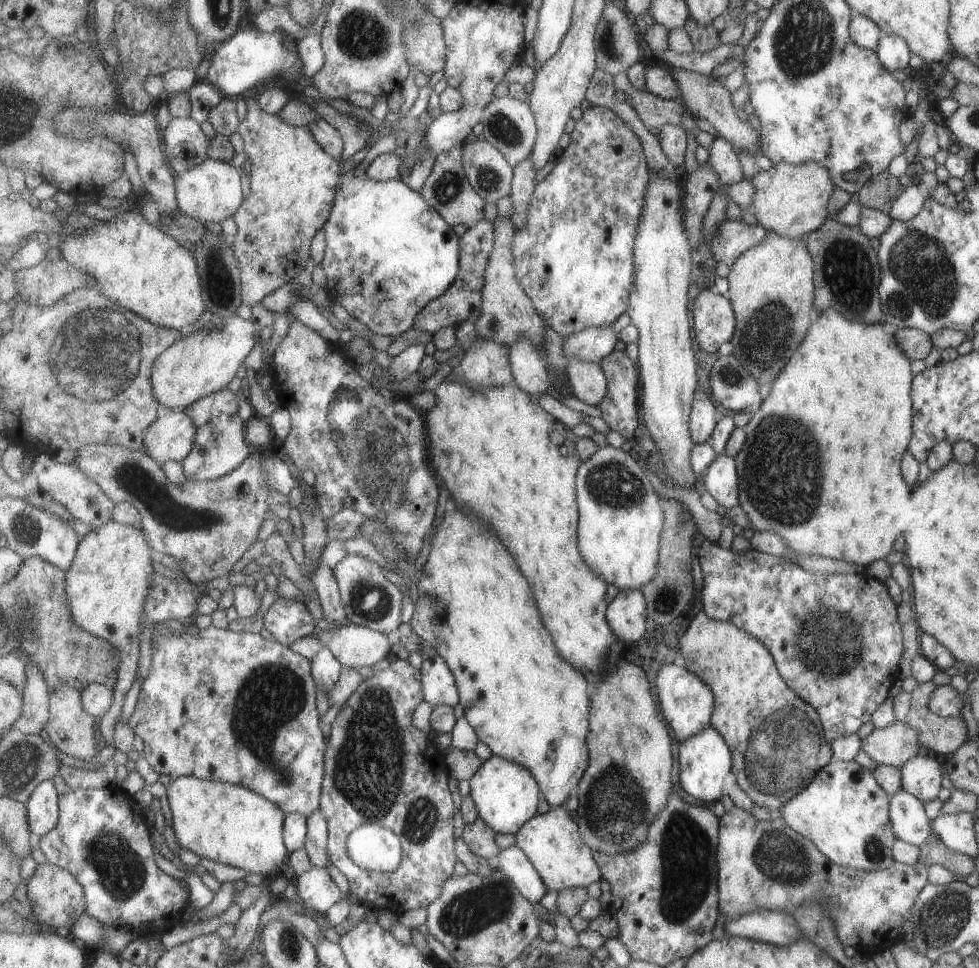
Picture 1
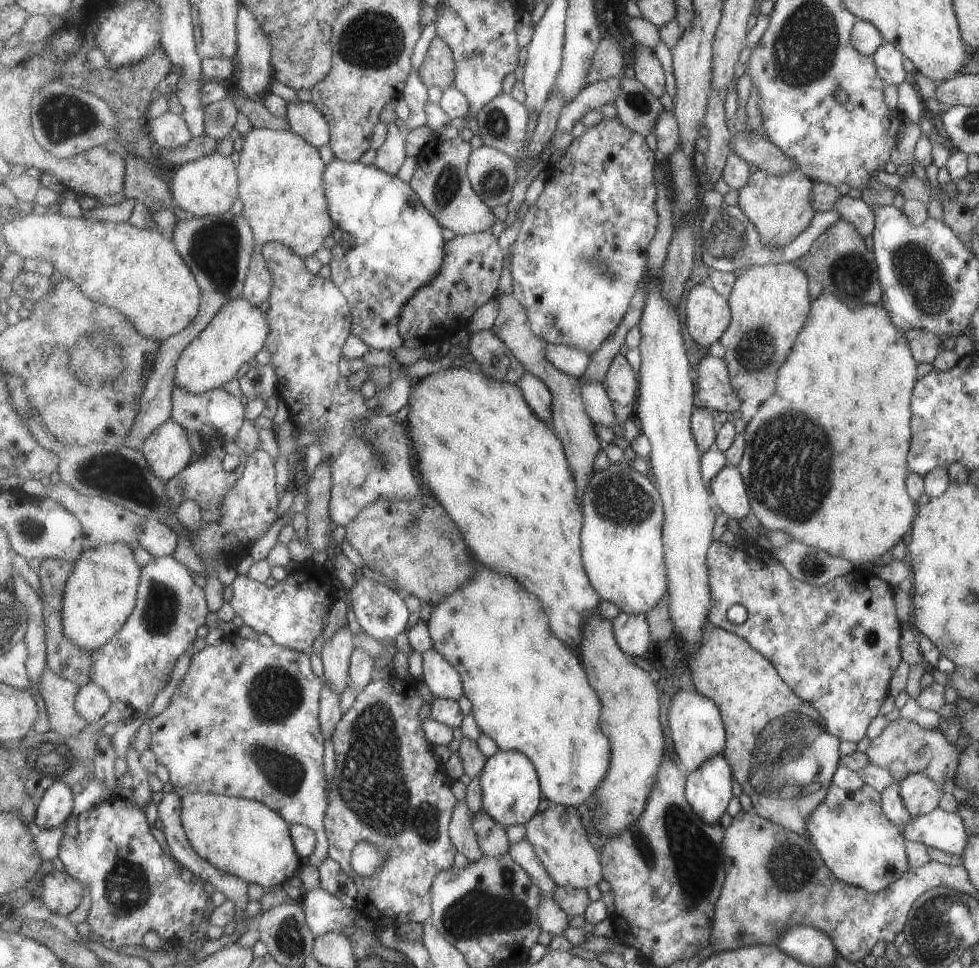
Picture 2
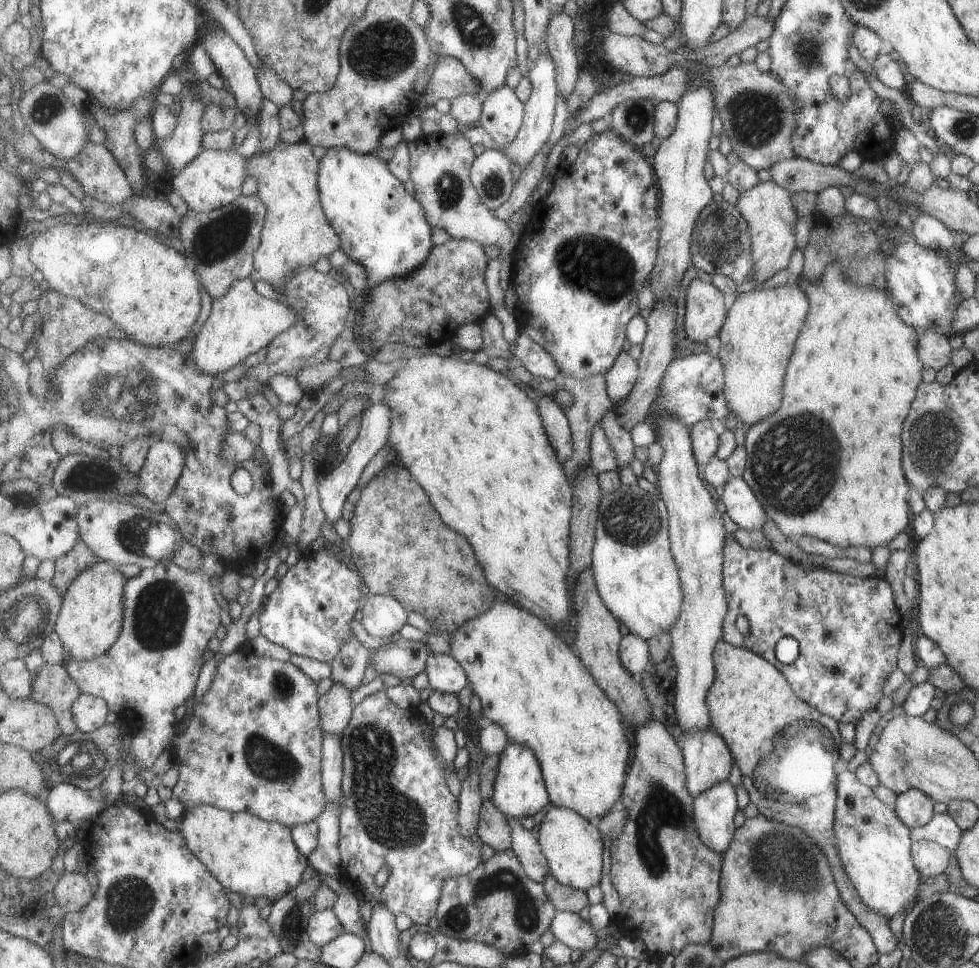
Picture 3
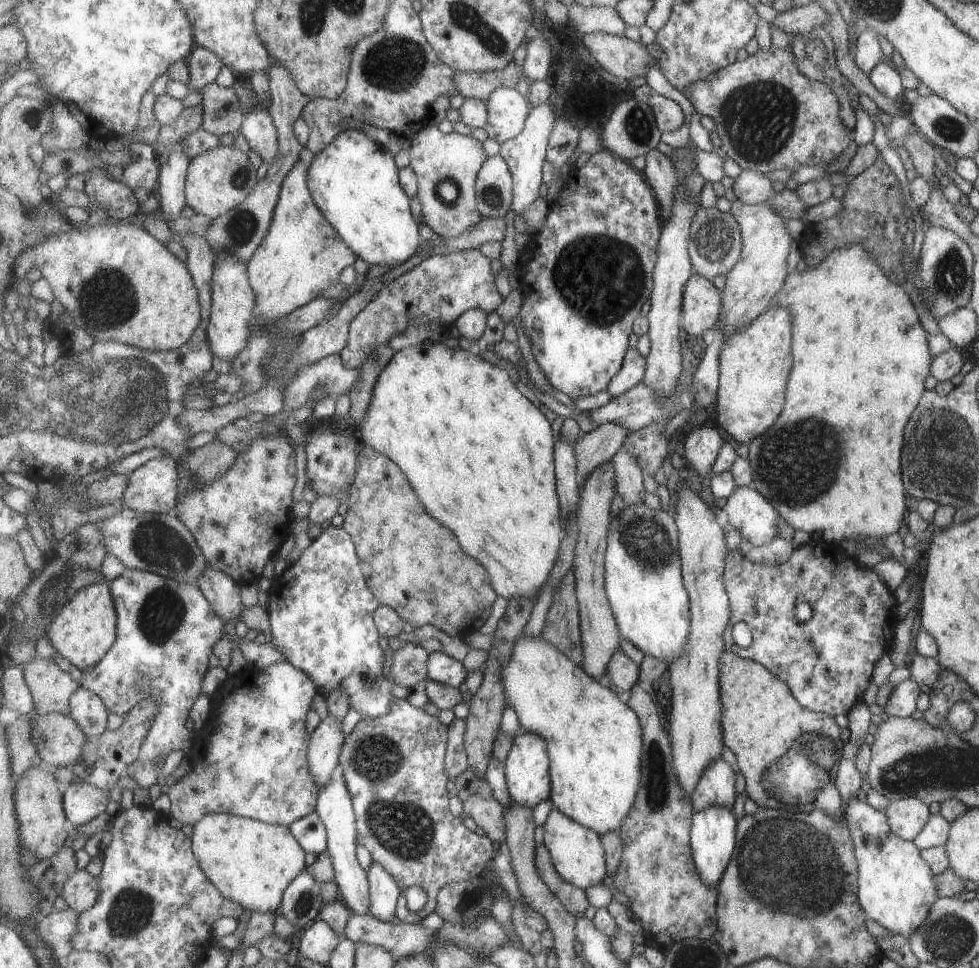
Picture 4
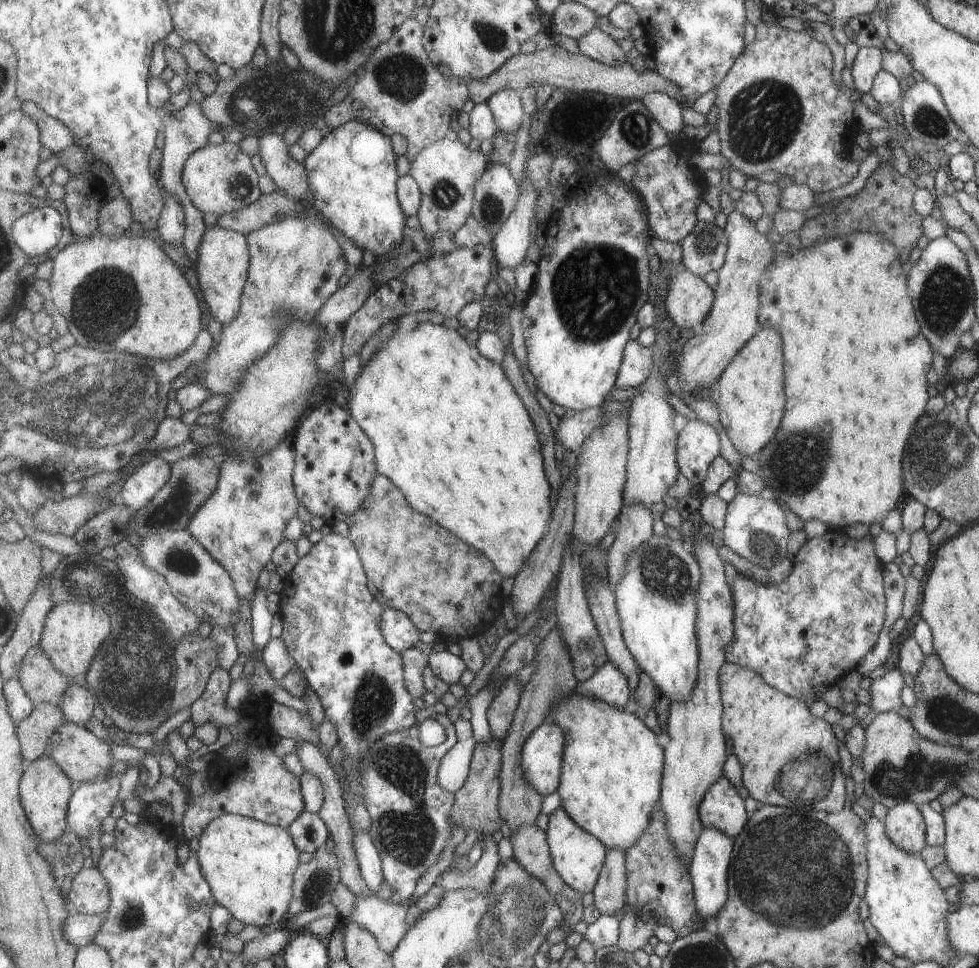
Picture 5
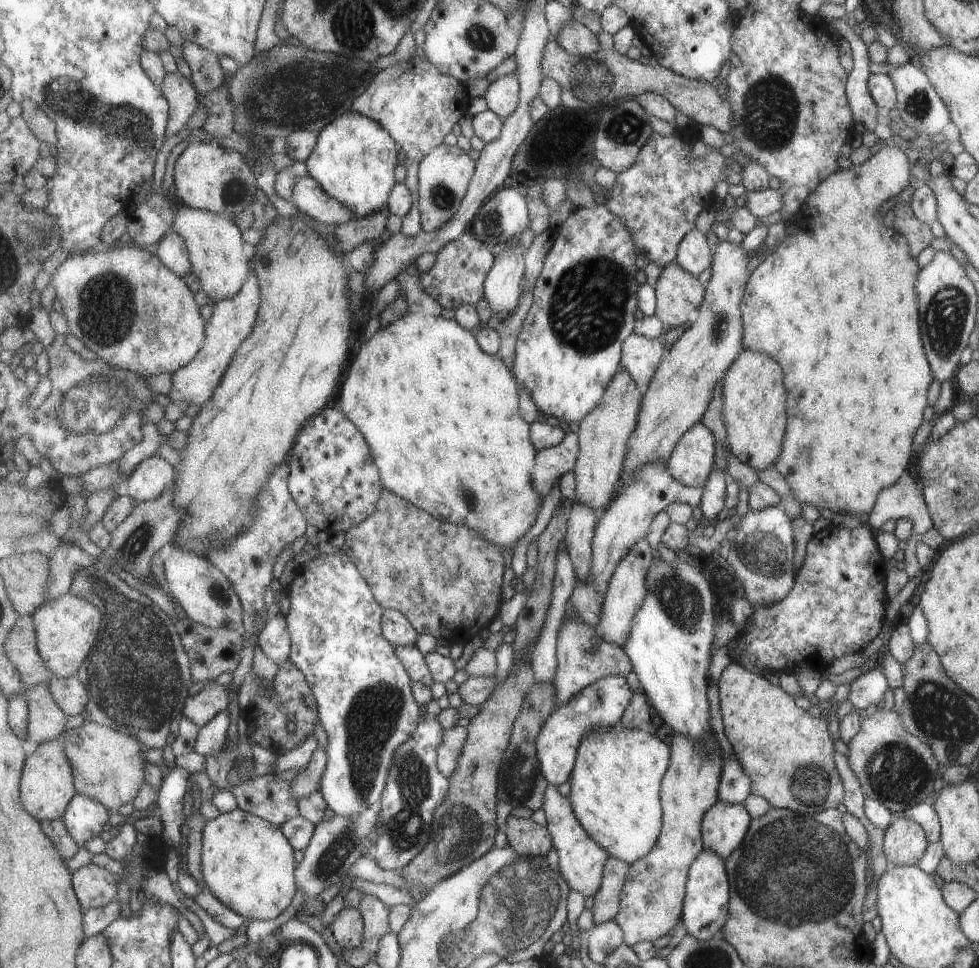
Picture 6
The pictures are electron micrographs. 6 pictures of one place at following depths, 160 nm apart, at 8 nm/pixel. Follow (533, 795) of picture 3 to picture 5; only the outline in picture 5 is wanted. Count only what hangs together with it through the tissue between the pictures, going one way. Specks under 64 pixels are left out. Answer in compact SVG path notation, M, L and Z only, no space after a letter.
M551 719L546 720L539 728L536 728L525 743L522 765L526 779L528 784L533 785L536 791L544 797L560 788L565 749L566 732Z

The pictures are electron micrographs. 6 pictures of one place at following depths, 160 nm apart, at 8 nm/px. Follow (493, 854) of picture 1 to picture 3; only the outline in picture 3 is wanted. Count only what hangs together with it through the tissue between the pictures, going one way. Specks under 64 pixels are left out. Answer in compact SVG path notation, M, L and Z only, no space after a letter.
M484 800L481 814L479 814L479 834L483 843L491 846L495 852L503 852L512 849L513 846L513 828L507 822L507 815L500 810L499 806L491 800Z

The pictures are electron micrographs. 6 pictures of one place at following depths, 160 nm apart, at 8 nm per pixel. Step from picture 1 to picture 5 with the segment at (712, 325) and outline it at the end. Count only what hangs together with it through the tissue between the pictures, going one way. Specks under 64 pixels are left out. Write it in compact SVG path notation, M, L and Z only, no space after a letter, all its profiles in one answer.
M679 271L670 278L666 308L675 324L681 328L699 329L713 308L716 292L691 271Z

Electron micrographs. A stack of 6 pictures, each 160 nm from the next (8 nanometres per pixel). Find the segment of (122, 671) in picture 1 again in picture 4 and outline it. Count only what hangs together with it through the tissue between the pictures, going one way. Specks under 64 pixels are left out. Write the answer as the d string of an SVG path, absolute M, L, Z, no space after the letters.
M105 578L101 583L95 583L81 589L74 596L74 599L65 605L65 608L57 610L57 614L59 615L50 622L50 629L48 630L49 641L61 656L80 671L91 669L92 666L101 662L117 640L118 612L116 603L113 600L110 583Z

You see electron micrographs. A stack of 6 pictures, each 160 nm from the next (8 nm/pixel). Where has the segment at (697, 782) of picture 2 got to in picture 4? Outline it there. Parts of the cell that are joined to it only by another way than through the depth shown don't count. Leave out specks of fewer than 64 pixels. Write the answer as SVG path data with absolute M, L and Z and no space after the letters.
M712 806L692 816L692 849L697 872L706 885L715 885L724 877L737 848L738 821L732 810Z

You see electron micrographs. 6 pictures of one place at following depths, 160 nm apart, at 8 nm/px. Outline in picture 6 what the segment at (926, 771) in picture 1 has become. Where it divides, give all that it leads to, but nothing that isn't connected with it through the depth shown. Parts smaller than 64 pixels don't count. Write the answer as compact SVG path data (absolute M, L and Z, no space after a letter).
M894 817L884 830L882 851L887 863L915 865L924 856L924 827L903 817Z

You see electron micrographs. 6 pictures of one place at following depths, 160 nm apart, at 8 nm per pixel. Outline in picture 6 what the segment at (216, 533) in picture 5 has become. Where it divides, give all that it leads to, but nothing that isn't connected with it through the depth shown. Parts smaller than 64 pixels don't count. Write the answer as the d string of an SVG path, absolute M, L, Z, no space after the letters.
M289 460L273 474L273 482L269 482L269 490L264 490L258 504L256 518L252 524L229 543L209 552L207 558L214 566L233 583L244 606L244 626L242 631L258 645L258 638L268 624L265 592L270 590L271 582L275 580L273 568L285 548L290 547L299 536L307 532L308 519L297 506L290 490L291 467Z

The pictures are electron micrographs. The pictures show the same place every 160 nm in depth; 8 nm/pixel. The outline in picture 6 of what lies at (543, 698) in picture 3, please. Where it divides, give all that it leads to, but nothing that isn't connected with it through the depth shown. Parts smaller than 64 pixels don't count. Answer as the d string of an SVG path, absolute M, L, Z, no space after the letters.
M619 724L608 731L596 731L583 738L576 768L570 780L569 798L585 830L609 851L611 857L632 865L655 848L664 828L661 793L664 776L668 773L671 761L672 747L658 737L653 738L645 728L630 729Z

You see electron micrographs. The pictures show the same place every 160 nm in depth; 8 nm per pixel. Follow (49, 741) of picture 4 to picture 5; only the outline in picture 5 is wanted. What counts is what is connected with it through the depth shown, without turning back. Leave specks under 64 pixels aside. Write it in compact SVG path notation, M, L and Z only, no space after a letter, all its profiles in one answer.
M71 721L65 723L52 735L48 754L64 768L76 785L99 783L114 776L113 764L117 760L113 756L112 746L83 725Z

